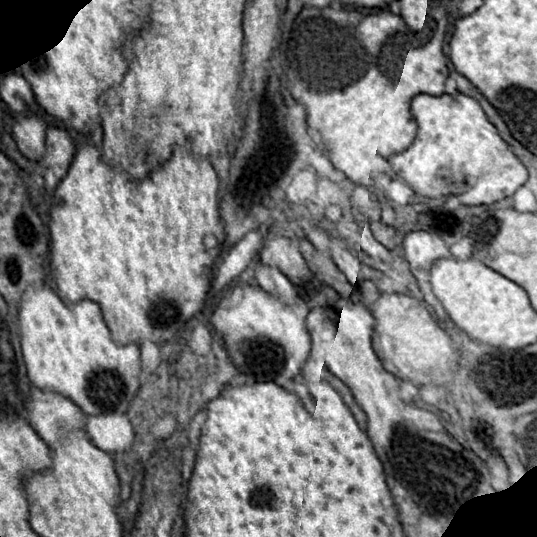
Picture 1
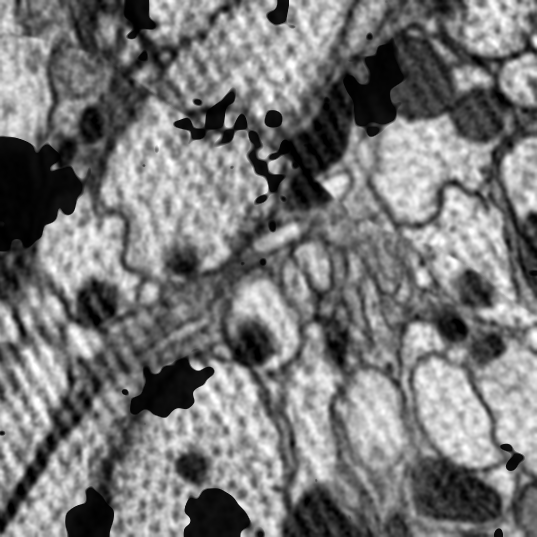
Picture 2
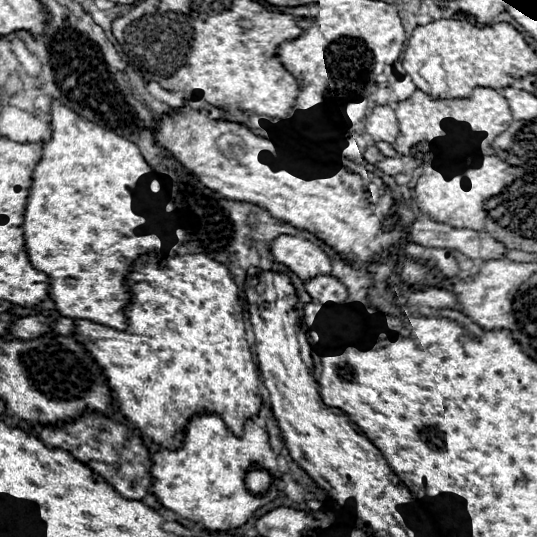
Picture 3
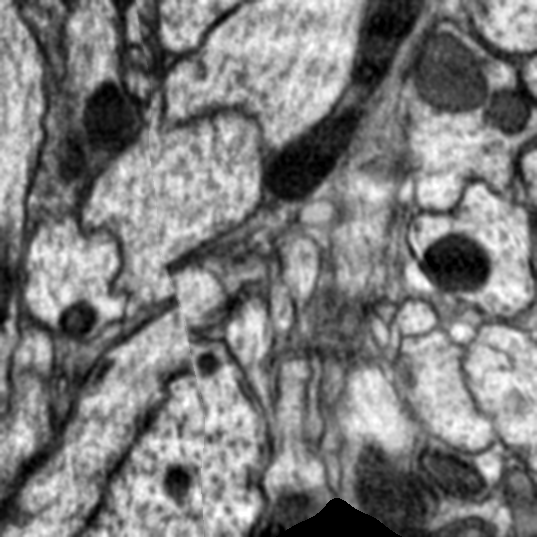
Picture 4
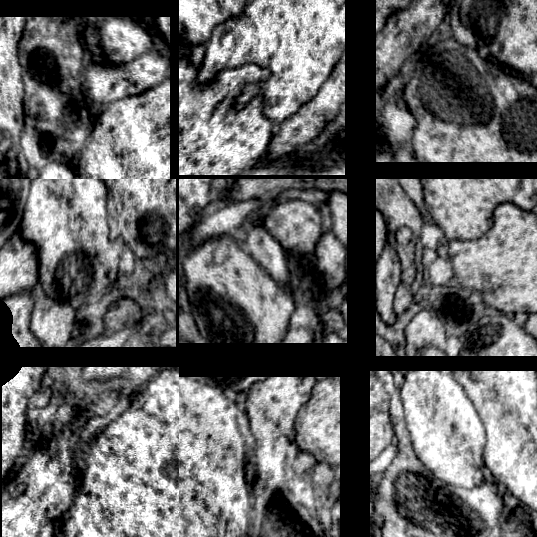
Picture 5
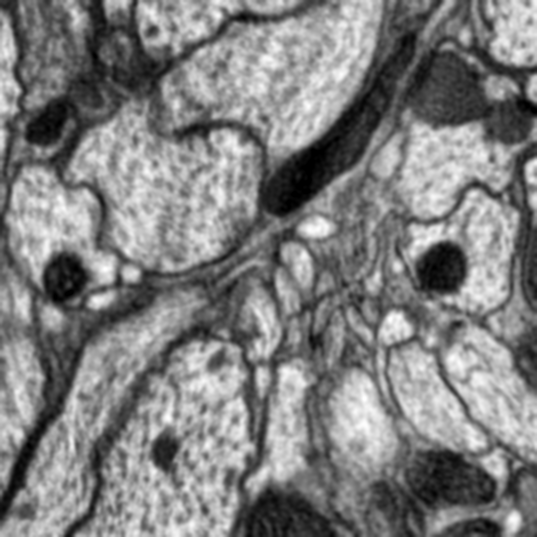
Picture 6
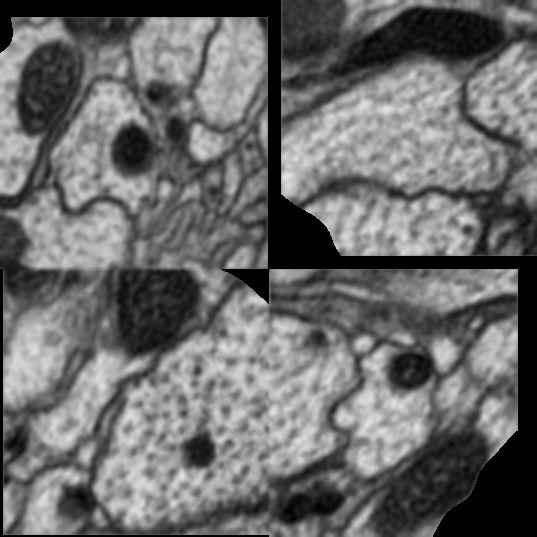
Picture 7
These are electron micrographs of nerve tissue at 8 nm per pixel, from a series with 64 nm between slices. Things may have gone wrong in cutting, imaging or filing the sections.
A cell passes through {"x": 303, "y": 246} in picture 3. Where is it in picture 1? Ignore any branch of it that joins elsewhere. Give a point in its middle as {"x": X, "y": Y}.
{"x": 282, "y": 252}

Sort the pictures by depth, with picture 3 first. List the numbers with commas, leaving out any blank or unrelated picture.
3, 4, 6, 7, 2, 1, 5

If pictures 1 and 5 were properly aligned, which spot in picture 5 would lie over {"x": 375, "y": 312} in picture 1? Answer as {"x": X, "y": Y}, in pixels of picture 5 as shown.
{"x": 316, "y": 394}

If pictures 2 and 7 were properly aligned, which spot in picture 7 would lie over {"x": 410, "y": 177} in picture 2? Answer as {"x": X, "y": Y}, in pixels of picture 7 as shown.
{"x": 94, "y": 244}

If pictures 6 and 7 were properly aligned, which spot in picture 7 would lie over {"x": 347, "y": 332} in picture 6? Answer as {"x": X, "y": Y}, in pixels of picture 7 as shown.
{"x": 247, "y": 178}

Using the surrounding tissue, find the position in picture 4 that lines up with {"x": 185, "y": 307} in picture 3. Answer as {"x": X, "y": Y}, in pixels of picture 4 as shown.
{"x": 201, "y": 174}

